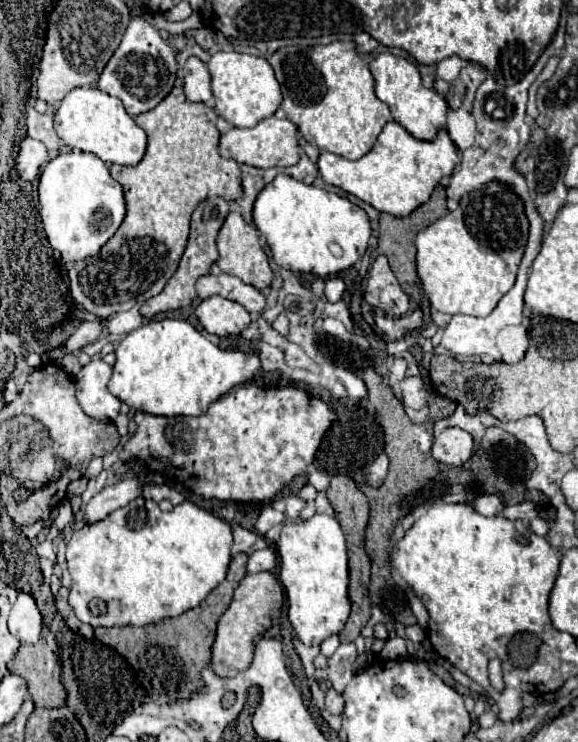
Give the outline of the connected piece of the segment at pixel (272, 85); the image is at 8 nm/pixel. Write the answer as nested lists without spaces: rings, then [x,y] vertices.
[[[217,51],[209,63],[211,87],[215,97],[215,109],[219,115],[235,127],[255,127],[261,119],[271,117],[281,105],[281,89],[275,73],[265,57],[243,55],[235,51]]]

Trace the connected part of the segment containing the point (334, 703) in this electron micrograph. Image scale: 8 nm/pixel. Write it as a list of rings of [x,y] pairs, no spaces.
[[[329,689],[325,693],[325,707],[327,707],[329,713],[341,715],[343,713],[343,697],[341,697],[341,693],[337,693],[335,689]]]

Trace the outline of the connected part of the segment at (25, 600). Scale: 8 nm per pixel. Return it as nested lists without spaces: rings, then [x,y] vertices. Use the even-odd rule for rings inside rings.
[[[19,593],[11,615],[9,615],[9,631],[21,643],[37,643],[41,635],[41,613],[35,605],[35,599],[27,593]]]

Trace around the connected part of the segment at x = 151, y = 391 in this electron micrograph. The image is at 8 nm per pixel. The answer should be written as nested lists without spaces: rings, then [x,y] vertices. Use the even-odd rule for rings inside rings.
[[[163,319],[143,323],[131,331],[115,349],[117,361],[109,379],[109,393],[127,403],[131,411],[151,415],[203,415],[211,401],[231,387],[251,381],[259,371],[259,357],[241,351],[223,351],[205,339],[191,323]]]

